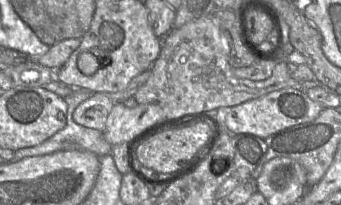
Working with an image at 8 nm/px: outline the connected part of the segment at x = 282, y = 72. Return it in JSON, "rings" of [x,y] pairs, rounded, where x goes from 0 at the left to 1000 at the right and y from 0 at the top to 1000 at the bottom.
{"rings":[[[628,83],[587,88],[510,132],[469,190],[469,268],[440,332],[440,376],[402,434],[390,483],[402,507],[472,517],[484,566],[551,576],[628,551],[833,429],[897,444],[941,415],[927,390],[874,395],[856,380],[839,293],[815,293],[798,366],[777,390],[692,376],[660,259],[660,185]]]}

